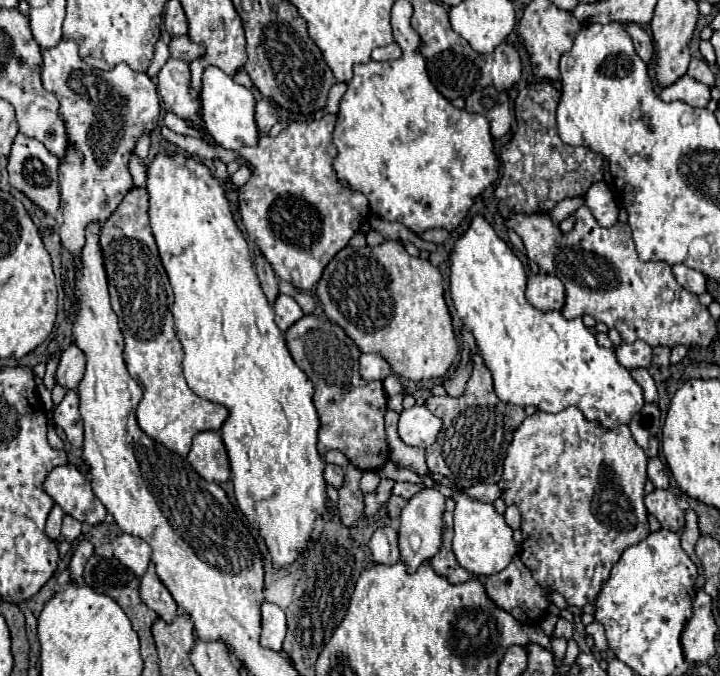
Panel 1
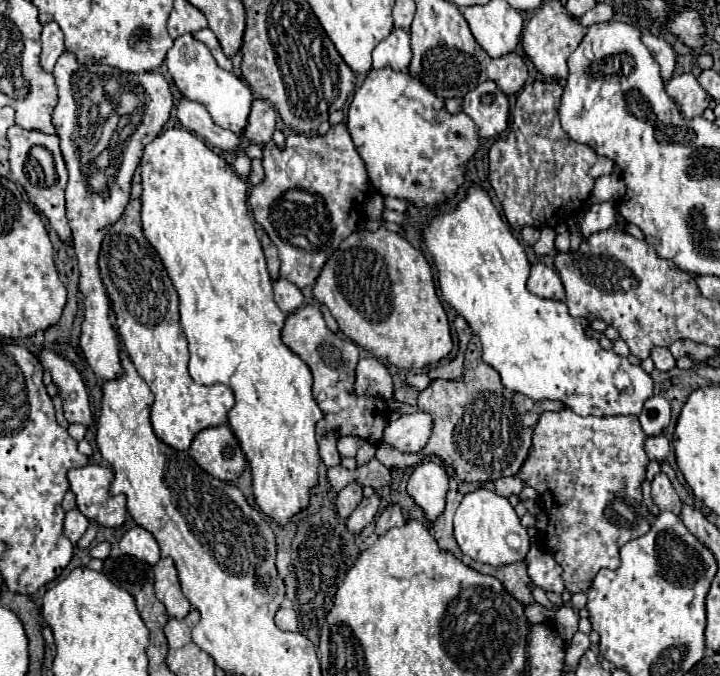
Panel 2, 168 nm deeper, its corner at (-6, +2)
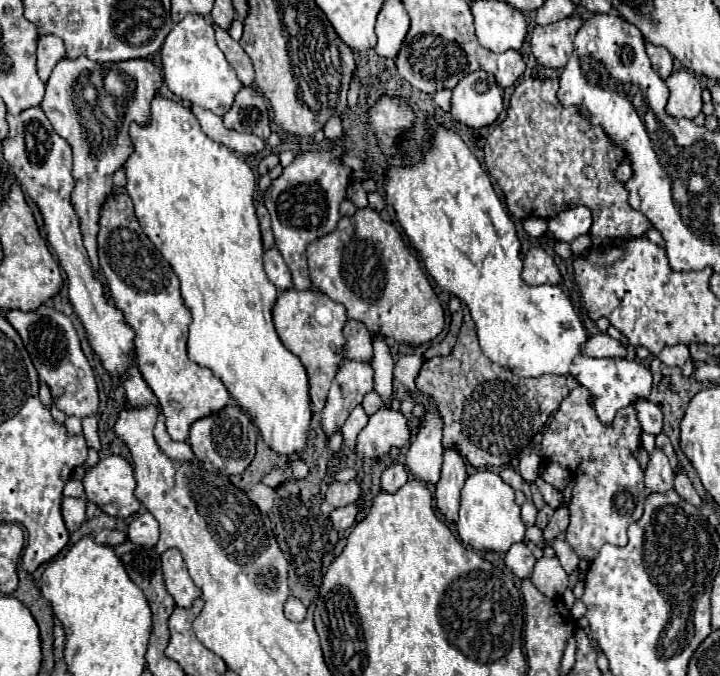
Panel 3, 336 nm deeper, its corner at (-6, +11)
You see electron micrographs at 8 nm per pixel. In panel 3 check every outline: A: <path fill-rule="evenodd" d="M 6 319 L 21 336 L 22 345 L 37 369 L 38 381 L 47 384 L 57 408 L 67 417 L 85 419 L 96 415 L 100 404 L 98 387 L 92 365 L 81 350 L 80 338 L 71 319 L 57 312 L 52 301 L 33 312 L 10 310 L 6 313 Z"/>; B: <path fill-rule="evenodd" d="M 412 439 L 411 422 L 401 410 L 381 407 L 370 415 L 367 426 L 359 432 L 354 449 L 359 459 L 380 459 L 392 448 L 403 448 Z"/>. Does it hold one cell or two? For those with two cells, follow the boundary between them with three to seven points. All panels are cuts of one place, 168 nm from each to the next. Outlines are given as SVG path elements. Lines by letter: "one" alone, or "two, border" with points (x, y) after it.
A: one
B: one

